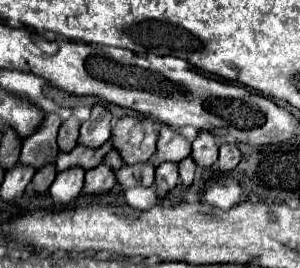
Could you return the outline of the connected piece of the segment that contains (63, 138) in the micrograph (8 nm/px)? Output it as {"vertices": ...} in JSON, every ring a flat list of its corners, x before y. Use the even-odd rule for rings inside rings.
{"vertices":[[69,117,67,121,61,123,59,135,57,135,59,149,63,153,69,153,77,145,77,137,79,137,79,121,75,117]]}

